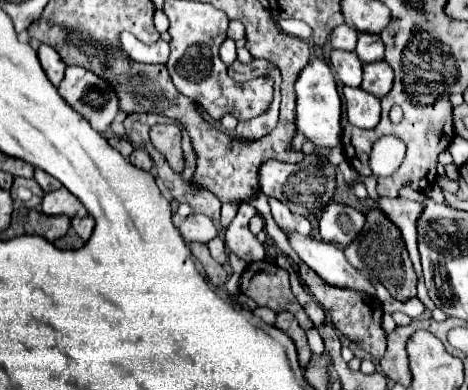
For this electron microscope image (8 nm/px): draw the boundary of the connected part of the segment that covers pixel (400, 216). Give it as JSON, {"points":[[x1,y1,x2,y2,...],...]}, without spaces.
{"points":[[377,199,377,207,389,217,389,221,401,231,401,237,405,241,405,247,409,251,409,257,413,261,415,273,418,276,417,297,429,310,436,308,431,301,424,282,421,263,419,263,419,251,417,251,417,213,421,213,421,205,409,201,409,199]]}

